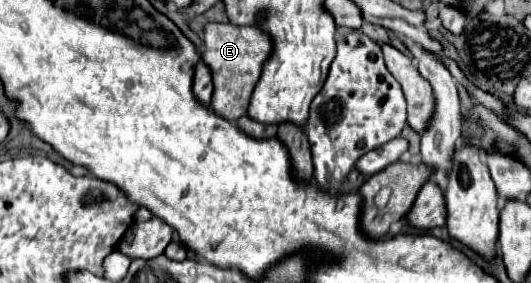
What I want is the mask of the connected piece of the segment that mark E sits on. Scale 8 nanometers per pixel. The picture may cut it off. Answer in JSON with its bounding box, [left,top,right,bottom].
[201,23,273,121]

